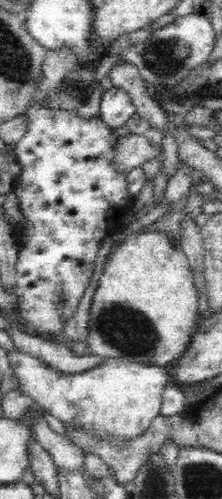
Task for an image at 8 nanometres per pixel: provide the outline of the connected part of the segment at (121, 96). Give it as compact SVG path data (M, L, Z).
M114 86L100 95L97 113L108 124L114 127L122 126L134 112L134 104L123 88Z

